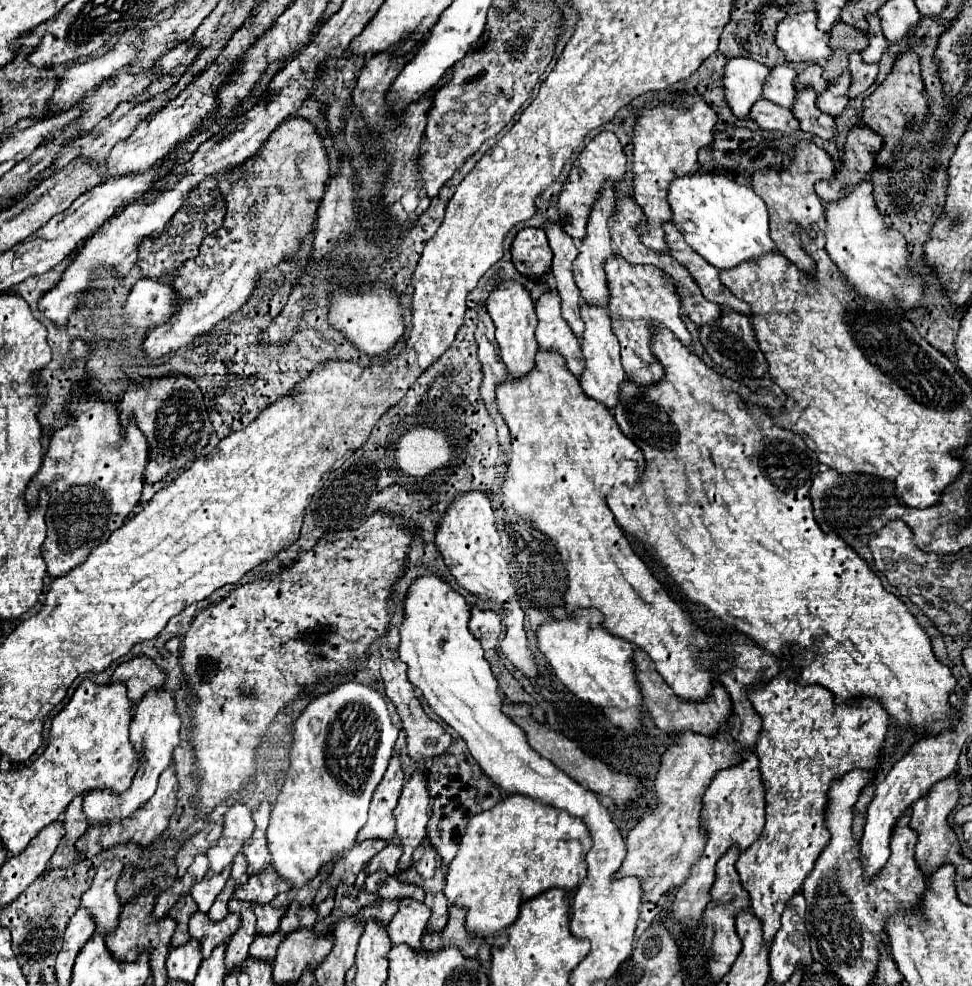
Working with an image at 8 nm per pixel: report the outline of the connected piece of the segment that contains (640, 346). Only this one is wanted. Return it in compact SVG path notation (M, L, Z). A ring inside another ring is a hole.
M622 256L608 258L604 264L608 288L610 288L610 302L608 302L608 316L612 320L614 334L620 342L622 352L622 364L626 370L626 376L638 382L638 386L650 386L656 384L662 378L662 366L654 358L650 350L652 330L654 326L664 326L670 332L676 334L676 338L690 346L690 332L686 330L682 318L680 318L680 298L668 278L664 278L662 270L656 266L634 266L626 262Z

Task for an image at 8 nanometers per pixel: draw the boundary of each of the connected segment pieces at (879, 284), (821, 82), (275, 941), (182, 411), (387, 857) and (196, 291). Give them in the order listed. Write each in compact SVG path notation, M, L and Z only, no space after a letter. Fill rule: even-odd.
M864 180L856 184L854 190L840 200L824 204L824 210L826 252L852 284L858 298L880 302L886 306L892 306L892 302L898 300L902 308L912 308L922 300L922 280L908 268L906 240L898 230L892 230L884 224L874 204L872 182Z
M808 66L806 70L802 70L798 74L798 80L802 84L810 84L816 92L824 92L826 86L828 86L828 82L822 78L822 68L820 66Z
M280 930L276 934L270 934L270 938L256 938L250 946L250 956L262 958L262 960L268 960L268 958L272 960L272 956L278 950L282 940L284 940L284 934Z
M168 374L166 378L154 378L150 384L140 388L128 388L118 402L122 422L134 420L148 440L148 464L144 470L144 480L156 484L166 480L186 464L194 460L198 448L208 444L212 434L212 424L202 400L202 392L184 374Z
M390 844L386 846L384 850L380 850L364 868L366 874L372 874L376 870L386 870L388 874L396 874L398 872L398 860L400 860L400 854L402 854L402 846L398 844Z
M302 118L286 120L270 134L260 154L250 160L254 162L248 164L248 174L234 170L226 180L220 182L220 190L226 196L224 224L202 242L198 258L184 262L182 270L178 270L176 278L172 280L174 290L178 290L182 298L186 296L186 302L178 306L178 314L174 314L174 318L170 318L166 326L150 330L148 338L144 340L144 352L148 354L148 358L160 358L178 350L180 346L192 342L198 334L212 330L226 316L238 312L240 306L244 306L246 300L252 296L256 280L264 276L266 270L282 262L290 252L296 252L300 246L300 238L304 238L312 230L316 222L316 208L328 180L328 158L316 128Z

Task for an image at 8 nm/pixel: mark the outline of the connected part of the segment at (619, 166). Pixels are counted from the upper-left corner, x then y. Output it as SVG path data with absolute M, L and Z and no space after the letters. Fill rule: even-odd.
M600 132L596 138L592 138L586 148L578 154L568 180L562 186L562 192L558 196L558 218L562 224L562 230L572 236L574 240L582 240L586 236L586 222L590 216L590 208L594 200L598 198L600 186L604 182L620 182L626 174L626 156L618 142L618 138L612 132Z

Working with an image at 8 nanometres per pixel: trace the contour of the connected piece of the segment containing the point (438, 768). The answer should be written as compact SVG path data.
M454 738L452 746L440 758L434 758L430 768L430 796L432 796L432 816L428 820L428 838L436 852L442 856L448 866L458 852L460 838L466 830L468 820L482 810L490 810L496 802L502 800L500 788L482 772L478 762L468 752L462 738Z

